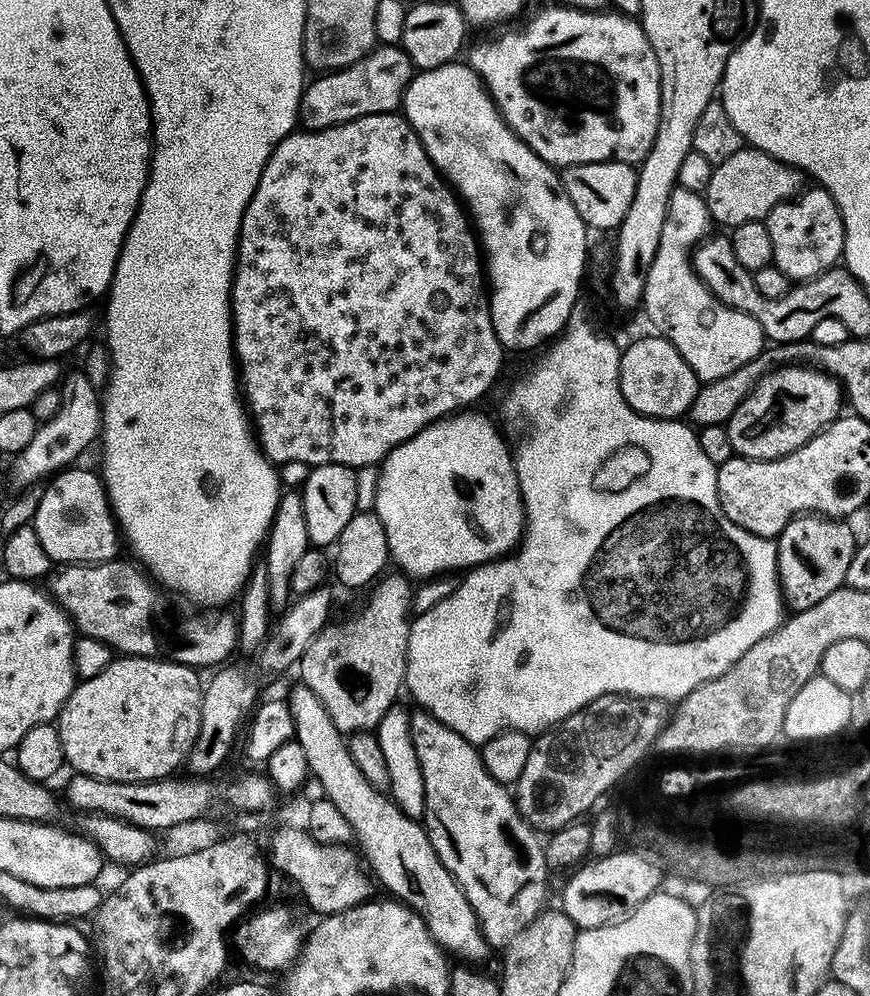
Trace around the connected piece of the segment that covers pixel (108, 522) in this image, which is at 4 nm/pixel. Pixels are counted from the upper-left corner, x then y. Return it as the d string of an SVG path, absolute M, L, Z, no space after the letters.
M69 467L51 477L52 485L41 491L38 510L31 517L30 523L38 534L38 542L42 542L46 554L50 554L54 562L67 566L115 560L120 544L122 548L122 533L112 515L112 506L104 491L104 481L97 473L95 476L78 467Z

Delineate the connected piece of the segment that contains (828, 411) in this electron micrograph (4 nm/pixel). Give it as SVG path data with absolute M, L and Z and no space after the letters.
M781 366L766 373L726 423L733 453L748 460L776 460L797 452L842 412L842 389L834 376L811 366Z

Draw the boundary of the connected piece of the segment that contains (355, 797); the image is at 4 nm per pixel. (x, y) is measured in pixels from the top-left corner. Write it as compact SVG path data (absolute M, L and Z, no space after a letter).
M303 682L297 683L297 688L293 690L292 696L287 697L287 701L294 718L296 731L294 739L298 742L298 746L302 746L306 754L311 779L313 781L316 779L320 783L320 788L324 791L321 792L323 799L334 802L334 806L338 806L338 811L346 818L346 822L350 822L355 843L357 845L360 843L359 851L371 875L378 881L379 887L381 884L388 891L385 893L389 897L399 900L400 903L408 905L412 911L417 912L445 953L453 957L454 955L461 956L464 959L461 961L464 962L480 962L476 960L486 959L490 945L487 937L484 936L483 929L480 928L480 919L474 914L459 882L450 874L450 870L446 870L446 866L442 866L438 854L434 854L434 846L430 846L428 831L425 830L423 823L419 819L408 817L390 795L385 794L379 788L370 786L370 782L366 782L362 770L358 770L354 758L350 758L345 733L340 732L338 726L334 726L334 718L330 718L328 708L318 698L318 694L310 690L310 686L306 686Z

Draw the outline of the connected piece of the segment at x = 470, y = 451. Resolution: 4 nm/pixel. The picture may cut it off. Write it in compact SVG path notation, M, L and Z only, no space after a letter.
M461 410L454 412L442 420L436 420L426 426L414 438L402 442L379 465L380 477L376 480L376 517L382 522L386 530L386 542L390 553L390 560L399 571L409 578L416 576L440 576L443 572L456 572L459 568L471 570L479 564L489 564L492 560L499 560L511 553L519 545L524 535L524 499L520 496L520 479L516 476L516 461L513 449L508 449L508 444L496 433L496 424L488 416L483 416L476 410Z

